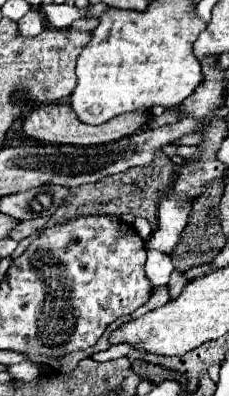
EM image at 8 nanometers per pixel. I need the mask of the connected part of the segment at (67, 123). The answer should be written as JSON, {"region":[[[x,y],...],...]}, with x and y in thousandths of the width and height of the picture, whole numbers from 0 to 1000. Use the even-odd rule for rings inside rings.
{"region":[[[188,263],[188,268],[153,268],[109,288],[109,308],[100,308],[100,328],[109,338],[127,338],[153,354],[205,359],[205,364],[319,364],[319,369],[406,369],[406,364],[467,364],[493,354],[520,354],[555,338],[581,338],[607,328],[607,318],[642,308],[642,283],[572,283],[572,288],[528,288],[485,298],[459,313],[432,318],[397,318],[397,313],[362,313],[345,308],[345,298],[328,298],[328,283],[293,268],[293,263]]]}

